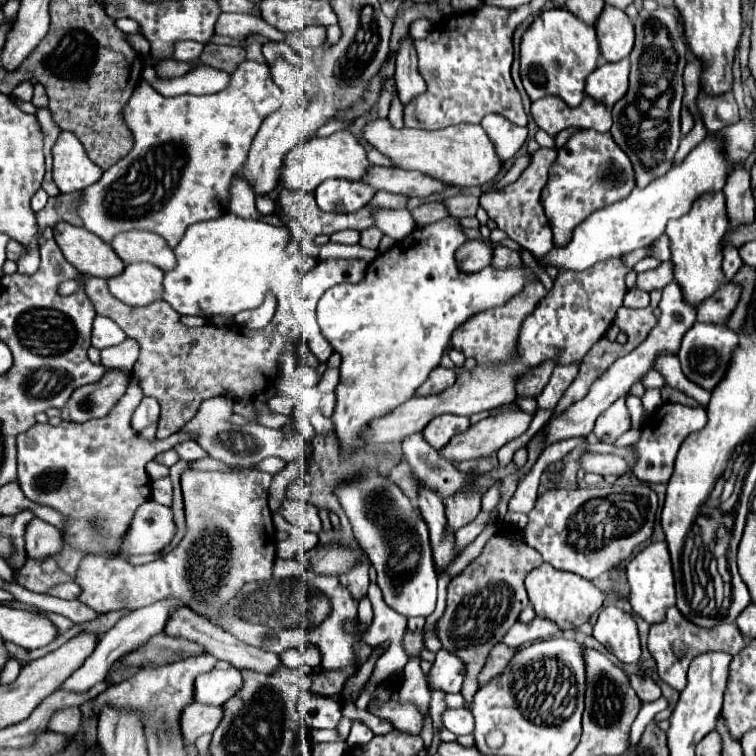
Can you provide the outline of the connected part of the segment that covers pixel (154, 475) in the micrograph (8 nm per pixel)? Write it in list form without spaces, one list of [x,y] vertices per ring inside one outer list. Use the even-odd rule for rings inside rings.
[[[151,460],[151,462],[147,464],[147,474],[149,474],[151,480],[159,480],[159,478],[169,476],[169,468],[167,468],[167,466],[161,466],[161,464],[157,464],[157,462]]]

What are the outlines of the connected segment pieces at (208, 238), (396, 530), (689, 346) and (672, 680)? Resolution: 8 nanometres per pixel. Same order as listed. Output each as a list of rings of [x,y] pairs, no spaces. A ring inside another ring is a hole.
[[[229,212],[223,214],[223,218],[217,218],[211,222],[191,224],[185,232],[185,238],[181,238],[181,242],[175,246],[177,266],[175,266],[175,270],[165,274],[163,300],[167,304],[171,304],[181,316],[190,315],[203,318],[211,318],[215,314],[235,316],[243,310],[259,308],[267,294],[269,270],[273,264],[277,264],[279,260],[285,258],[291,236],[293,234],[291,234],[289,226],[273,226],[273,224],[265,224],[261,220],[245,220],[245,218],[237,218]]]
[[[375,468],[337,482],[333,494],[351,522],[357,544],[377,570],[377,584],[385,602],[405,618],[429,616],[437,600],[437,572],[433,568],[429,530],[419,508],[389,476],[383,476]]]
[[[695,322],[691,326],[691,330],[683,336],[683,342],[681,342],[681,368],[683,368],[683,374],[691,382],[699,384],[701,388],[713,390],[713,386],[717,386],[719,380],[723,378],[723,374],[727,370],[731,350],[737,346],[737,342],[739,342],[737,332],[729,330],[727,326]]]
[[[671,606],[671,610],[667,610],[667,620],[661,622],[659,626],[651,626],[649,632],[649,652],[657,662],[657,672],[659,678],[663,682],[667,682],[669,686],[673,686],[675,690],[683,690],[683,686],[687,684],[687,670],[691,660],[697,654],[715,650],[715,652],[727,652],[727,654],[739,654],[739,650],[745,648],[745,638],[741,636],[739,628],[735,624],[719,624],[711,630],[703,630],[699,626],[695,626],[691,620],[687,620],[675,606]]]

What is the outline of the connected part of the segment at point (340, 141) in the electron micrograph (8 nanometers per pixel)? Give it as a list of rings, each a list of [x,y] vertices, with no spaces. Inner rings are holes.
[[[335,132],[327,138],[311,138],[299,146],[295,146],[283,160],[279,184],[287,190],[313,192],[327,178],[359,180],[367,166],[371,166],[371,162],[367,162],[365,148],[357,142],[357,138],[349,132]]]

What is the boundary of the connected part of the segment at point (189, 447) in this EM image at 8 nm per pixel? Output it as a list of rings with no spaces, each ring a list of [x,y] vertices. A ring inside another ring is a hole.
[[[185,440],[185,442],[179,442],[173,446],[173,450],[179,454],[181,460],[197,460],[197,458],[203,458],[203,450],[197,442],[193,440]]]

